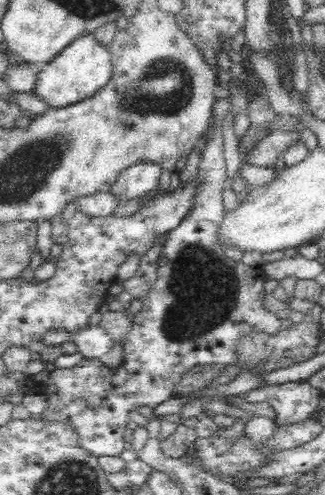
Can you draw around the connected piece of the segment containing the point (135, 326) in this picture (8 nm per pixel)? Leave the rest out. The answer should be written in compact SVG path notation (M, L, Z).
M231 99L214 105L219 121L200 163L200 171L204 171L204 180L197 191L195 207L175 229L164 235L157 261L157 277L149 293L142 299L142 308L133 315L132 325L122 343L125 348L122 365L117 368L106 368L101 366L99 358L82 358L77 365L70 368L50 367L50 374L44 383L35 381L26 390L33 390L45 396L47 407L40 416L41 419L73 426L79 447L89 451L96 458L117 457L124 451L123 437L125 437L127 422L130 421L129 411L137 409L139 405L147 405L154 409L159 403L171 399L175 394L174 387L179 383L182 375L187 374L195 366L203 363L233 363L234 346L240 339L239 335L251 333L251 331L264 331L271 335L281 325L280 318L267 310L262 303L267 295L263 288L267 280L263 270L228 258L225 256L225 249L219 246L215 238L217 223L221 221L225 211L222 202L223 185L226 179L222 127L224 117L231 107Z

